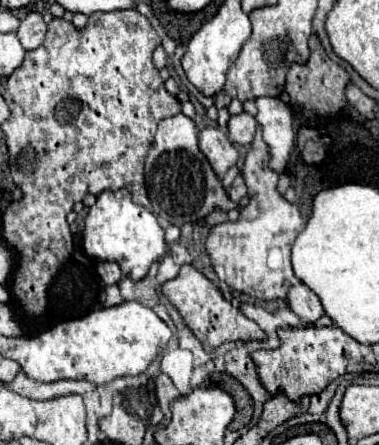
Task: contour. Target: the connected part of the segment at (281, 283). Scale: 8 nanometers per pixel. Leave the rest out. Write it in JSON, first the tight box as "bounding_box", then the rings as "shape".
{"bounding_box":[207,130,307,300],"shape":[[[257,130],[241,170],[241,176],[249,186],[249,204],[241,210],[239,220],[225,222],[209,230],[207,252],[219,280],[227,282],[233,290],[261,300],[285,300],[289,286],[301,284],[293,274],[291,246],[307,222],[303,220],[297,204],[287,202],[279,194],[277,182],[281,172],[269,168],[269,162],[269,146],[261,140],[261,132]]]}

